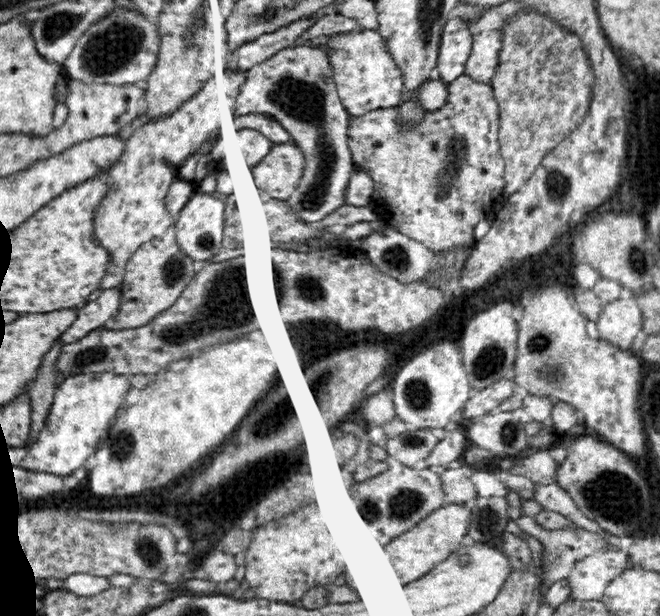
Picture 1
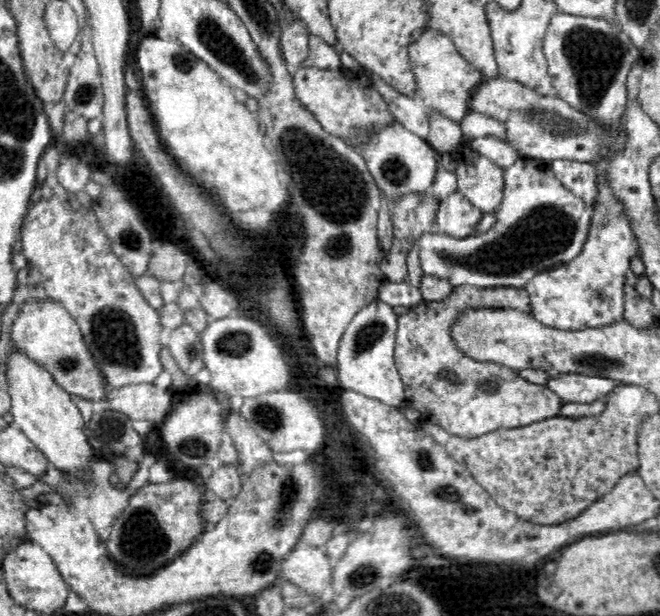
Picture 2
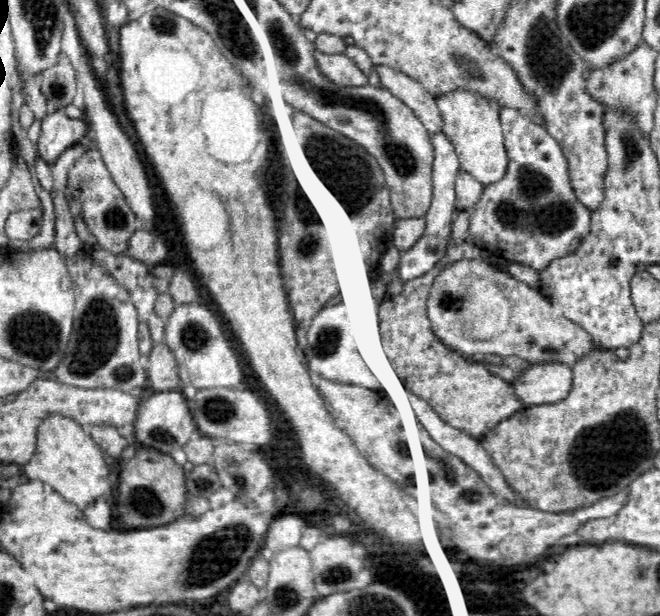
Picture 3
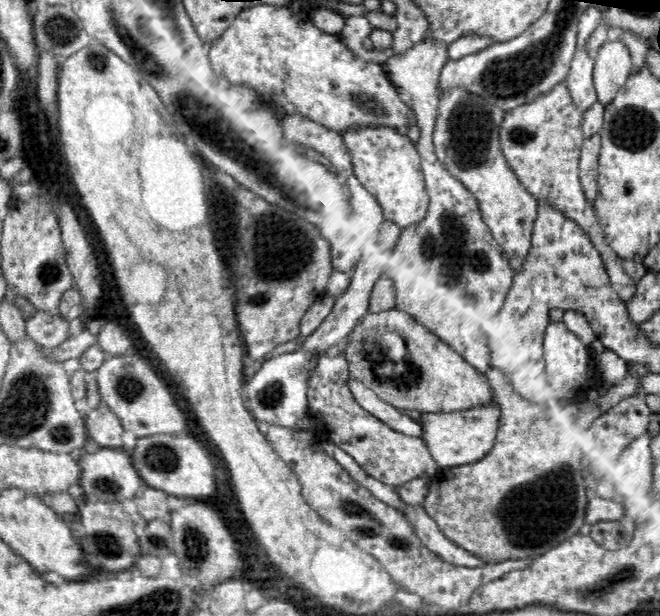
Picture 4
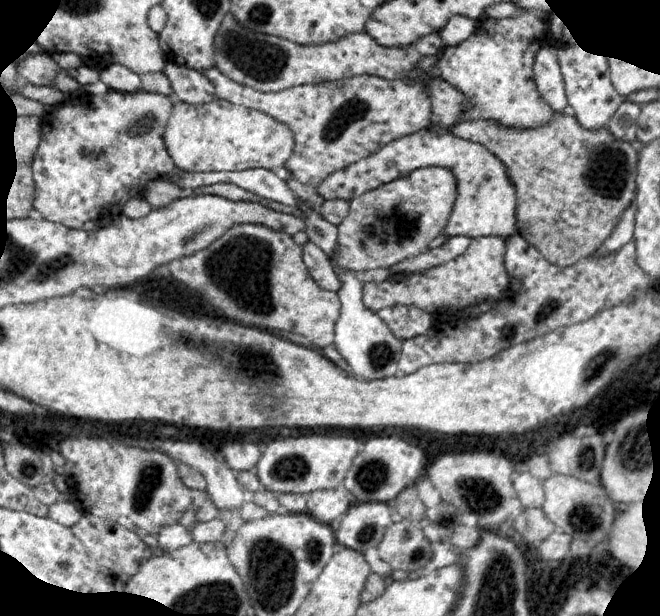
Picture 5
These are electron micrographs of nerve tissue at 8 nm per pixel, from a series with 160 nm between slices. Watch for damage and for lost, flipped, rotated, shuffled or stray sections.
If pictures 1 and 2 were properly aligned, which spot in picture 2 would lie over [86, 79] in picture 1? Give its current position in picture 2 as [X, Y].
[553, 33]

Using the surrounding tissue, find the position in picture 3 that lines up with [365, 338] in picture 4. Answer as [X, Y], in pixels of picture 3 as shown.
[434, 278]

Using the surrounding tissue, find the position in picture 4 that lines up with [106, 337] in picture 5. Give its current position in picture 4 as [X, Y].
[148, 160]

